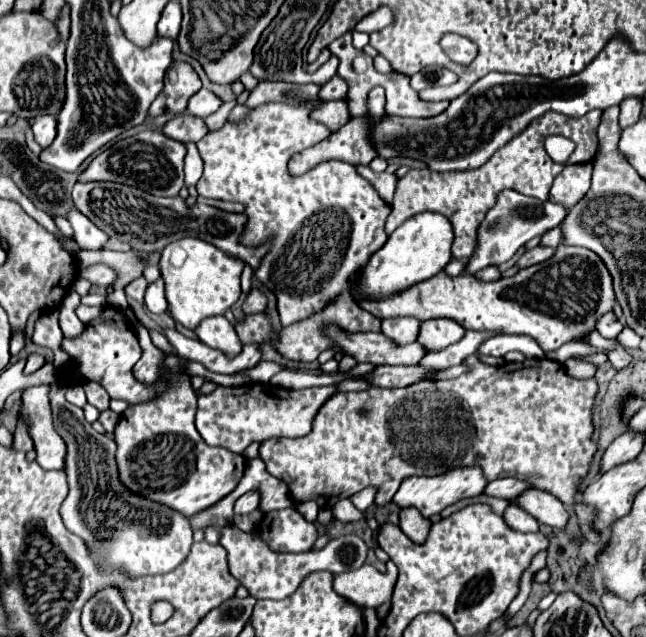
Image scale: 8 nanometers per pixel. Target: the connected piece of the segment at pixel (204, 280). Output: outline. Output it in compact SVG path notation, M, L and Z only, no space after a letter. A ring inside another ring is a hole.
M178 239L164 247L160 273L166 281L166 301L172 319L186 329L196 329L204 319L224 315L240 297L242 267L240 259L224 255L224 251L202 239Z

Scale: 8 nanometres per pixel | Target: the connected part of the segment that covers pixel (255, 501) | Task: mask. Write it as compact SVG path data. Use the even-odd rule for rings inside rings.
M248 491L248 493L244 493L242 497L236 499L234 513L246 515L246 513L252 513L258 505L260 505L260 493L258 491Z

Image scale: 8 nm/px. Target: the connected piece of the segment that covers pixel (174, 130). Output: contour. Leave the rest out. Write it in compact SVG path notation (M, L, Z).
M182 113L182 115L176 115L174 119L170 119L164 127L162 127L162 133L168 135L170 139L176 139L180 143L198 143L206 133L206 123L204 119L200 117L192 117L188 113Z

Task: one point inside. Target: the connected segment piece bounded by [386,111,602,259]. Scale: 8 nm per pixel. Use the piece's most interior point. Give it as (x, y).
(523, 164)

